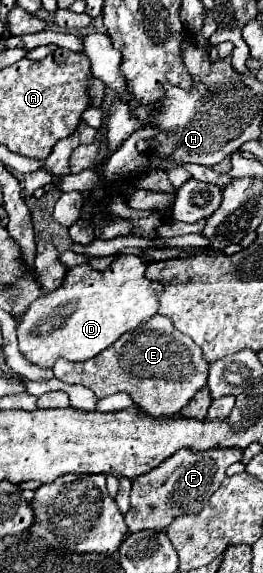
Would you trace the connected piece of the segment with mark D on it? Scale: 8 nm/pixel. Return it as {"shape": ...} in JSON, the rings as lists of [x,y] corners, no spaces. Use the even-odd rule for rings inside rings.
{"shape":[[[121,255],[107,271],[95,271],[89,265],[77,265],[67,271],[67,297],[55,301],[59,289],[43,297],[45,311],[53,313],[53,323],[47,323],[45,313],[25,313],[17,327],[19,351],[25,359],[39,367],[53,367],[57,359],[87,361],[115,343],[125,331],[131,331],[139,321],[157,313],[159,301],[155,291],[159,283],[143,279],[145,263],[137,255]],[[57,317],[57,319],[55,319]]]}

